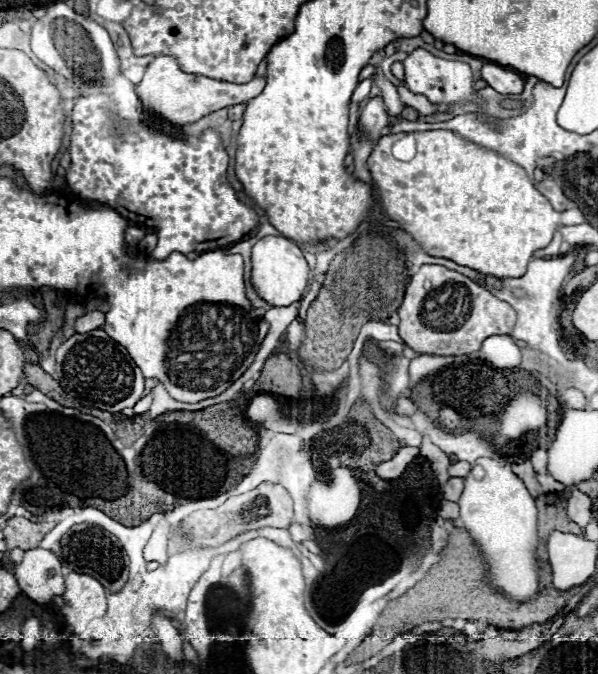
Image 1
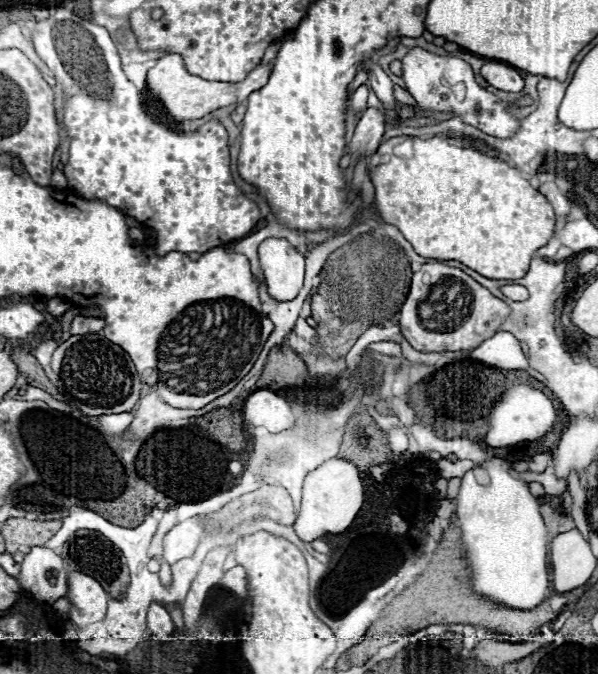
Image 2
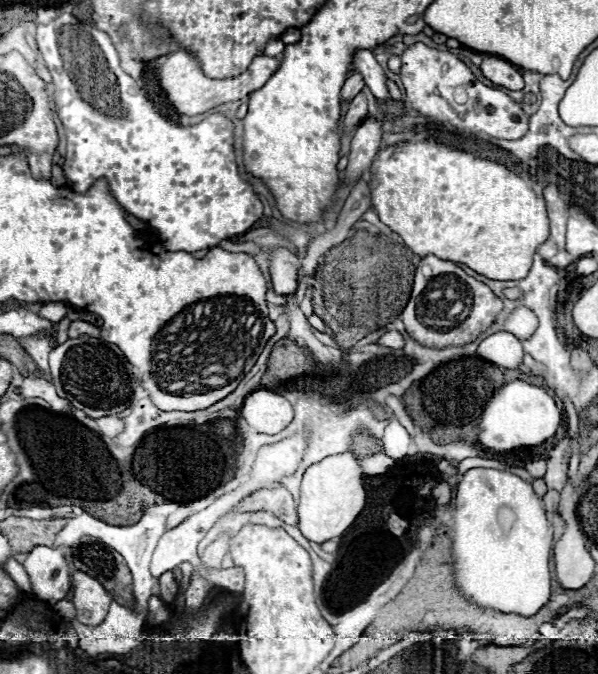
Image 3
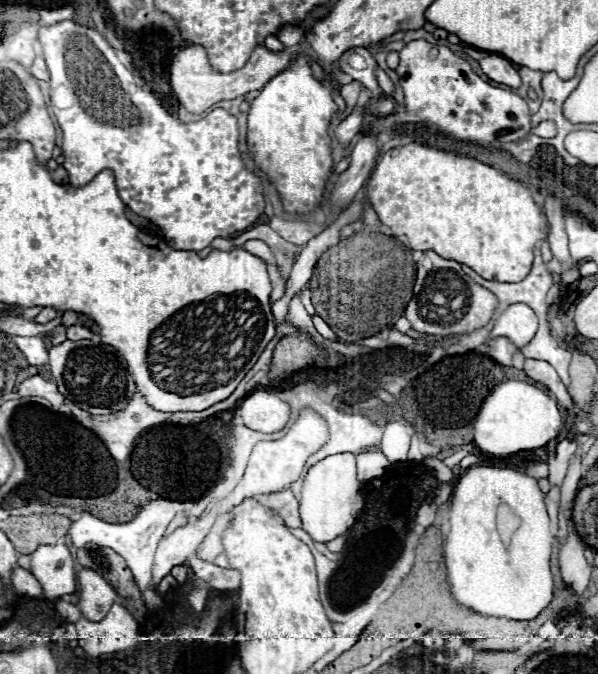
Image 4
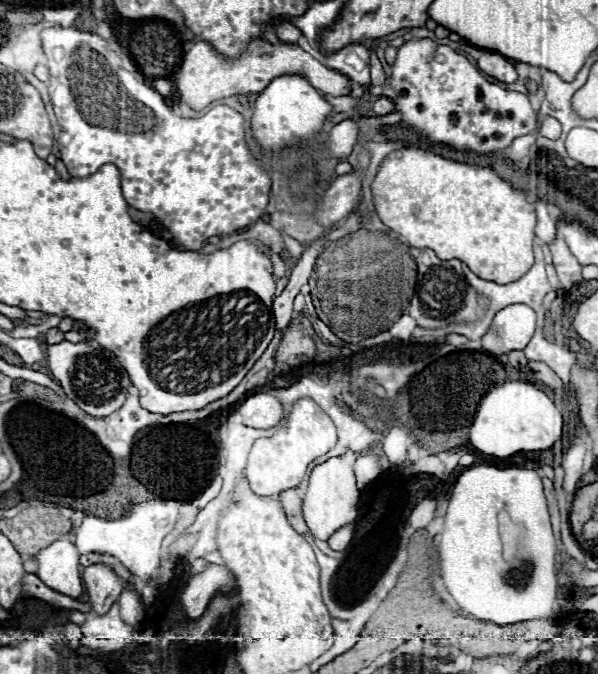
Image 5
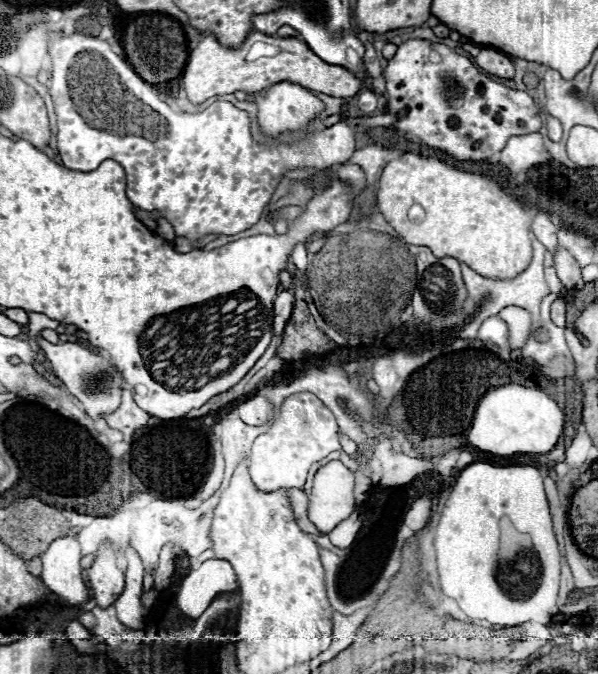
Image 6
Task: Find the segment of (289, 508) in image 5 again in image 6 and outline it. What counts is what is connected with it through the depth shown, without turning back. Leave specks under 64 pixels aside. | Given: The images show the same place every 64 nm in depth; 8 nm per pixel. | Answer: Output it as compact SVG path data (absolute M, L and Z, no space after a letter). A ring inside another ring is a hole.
M290 488L290 502L292 502L292 510L294 510L298 526L304 532L308 532L308 534L320 536L318 528L314 528L314 524L308 518L308 494L302 492L302 490L298 490L298 488Z

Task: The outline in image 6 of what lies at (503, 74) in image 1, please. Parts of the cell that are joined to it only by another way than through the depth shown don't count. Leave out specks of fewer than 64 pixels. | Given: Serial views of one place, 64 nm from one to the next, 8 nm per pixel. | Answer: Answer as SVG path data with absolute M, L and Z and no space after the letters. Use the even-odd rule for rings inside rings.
M482 48L480 54L476 56L476 64L500 78L514 78L514 64L512 58L506 56L504 52L496 50L496 48Z

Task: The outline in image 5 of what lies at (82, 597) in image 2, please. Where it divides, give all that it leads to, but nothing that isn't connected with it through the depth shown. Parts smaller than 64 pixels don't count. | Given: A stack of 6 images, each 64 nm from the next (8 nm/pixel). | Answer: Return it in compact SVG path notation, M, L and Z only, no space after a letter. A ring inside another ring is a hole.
M94 564L84 568L82 578L88 602L96 614L106 614L124 590L122 578L108 564Z

